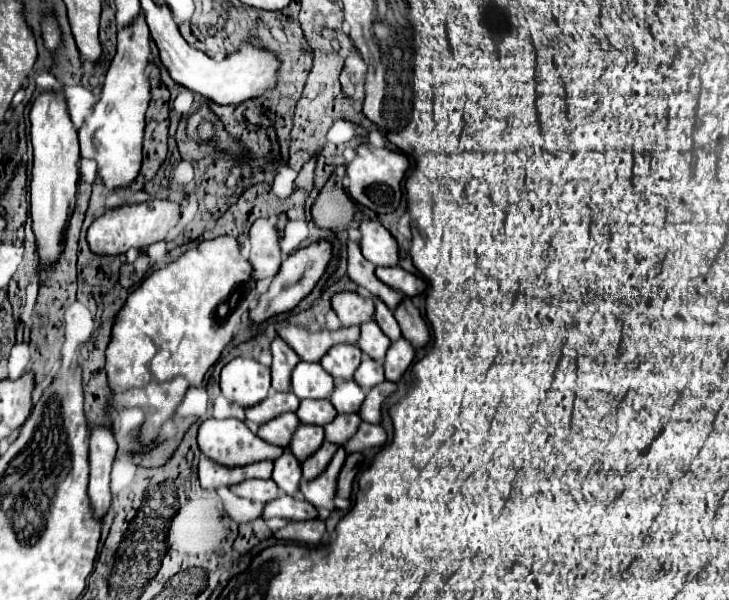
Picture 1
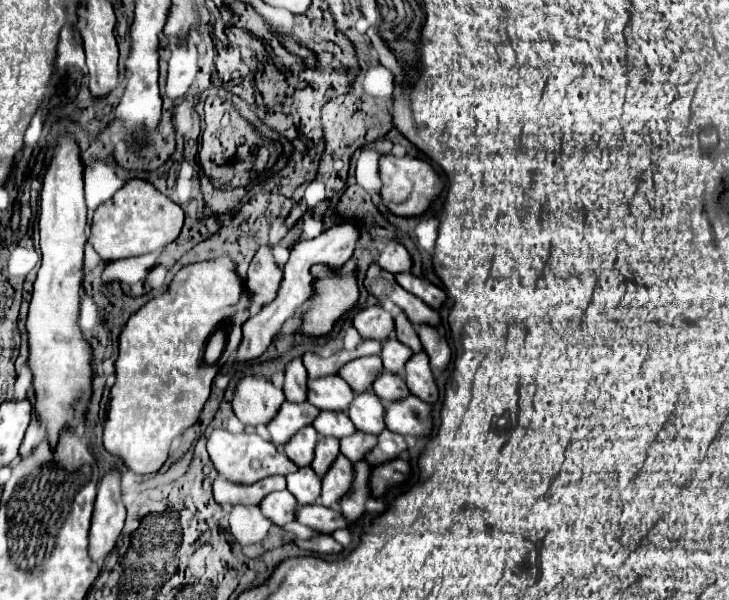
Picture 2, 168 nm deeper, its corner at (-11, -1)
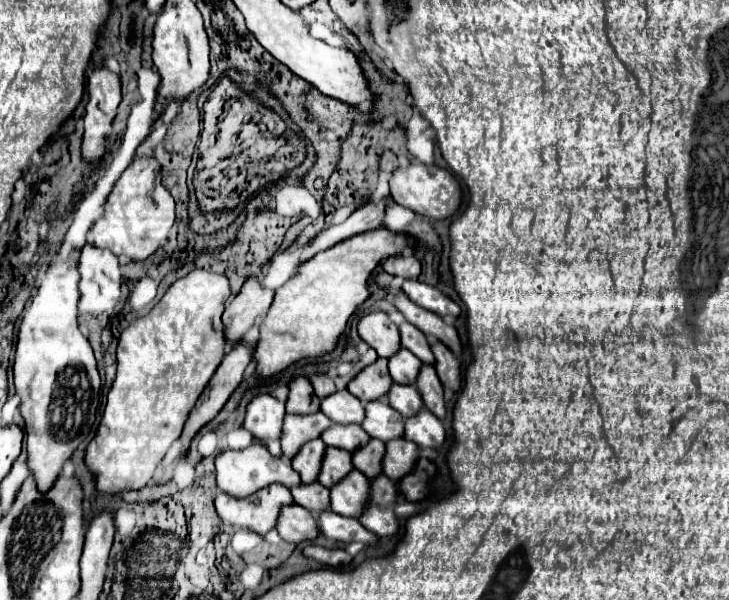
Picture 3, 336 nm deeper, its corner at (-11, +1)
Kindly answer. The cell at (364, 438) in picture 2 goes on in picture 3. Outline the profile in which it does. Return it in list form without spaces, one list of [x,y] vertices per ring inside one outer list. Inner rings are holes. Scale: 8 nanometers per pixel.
[[[372,439],[366,447],[354,451],[352,459],[354,459],[354,467],[358,471],[362,471],[368,479],[372,479],[372,475],[380,475],[382,473],[382,459],[384,459],[384,451],[386,451],[386,445],[378,439]]]

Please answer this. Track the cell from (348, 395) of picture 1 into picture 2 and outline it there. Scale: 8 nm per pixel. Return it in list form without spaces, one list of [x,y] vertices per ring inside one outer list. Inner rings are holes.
[[[370,389],[368,393],[356,393],[352,405],[348,407],[348,415],[352,423],[356,425],[356,429],[364,433],[378,435],[386,427],[384,425],[384,405]]]

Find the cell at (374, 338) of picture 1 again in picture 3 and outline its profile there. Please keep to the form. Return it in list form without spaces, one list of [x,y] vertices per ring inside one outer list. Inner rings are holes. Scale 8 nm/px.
[[[400,349],[400,351],[388,361],[388,367],[390,367],[390,375],[392,375],[394,383],[414,385],[414,383],[416,383],[416,375],[420,373],[422,361],[416,359],[416,355],[412,355],[410,351]]]

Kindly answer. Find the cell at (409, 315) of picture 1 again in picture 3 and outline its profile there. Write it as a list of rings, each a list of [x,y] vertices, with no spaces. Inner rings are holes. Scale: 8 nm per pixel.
[[[432,341],[432,351],[436,357],[436,371],[440,381],[450,387],[452,391],[460,389],[462,383],[462,375],[460,375],[460,361],[454,357],[454,353],[440,341]]]

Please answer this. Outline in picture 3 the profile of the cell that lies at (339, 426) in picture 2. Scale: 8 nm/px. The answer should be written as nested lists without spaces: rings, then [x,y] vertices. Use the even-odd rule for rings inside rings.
[[[332,425],[322,433],[322,441],[326,447],[340,447],[346,451],[356,451],[356,447],[364,447],[370,435],[364,435],[360,425]]]

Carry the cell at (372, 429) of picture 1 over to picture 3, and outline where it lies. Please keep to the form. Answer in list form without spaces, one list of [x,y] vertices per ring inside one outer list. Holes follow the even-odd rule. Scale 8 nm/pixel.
[[[396,439],[386,445],[386,457],[384,457],[384,475],[388,475],[392,481],[400,481],[400,475],[406,475],[412,471],[418,459],[418,445],[406,439]]]

